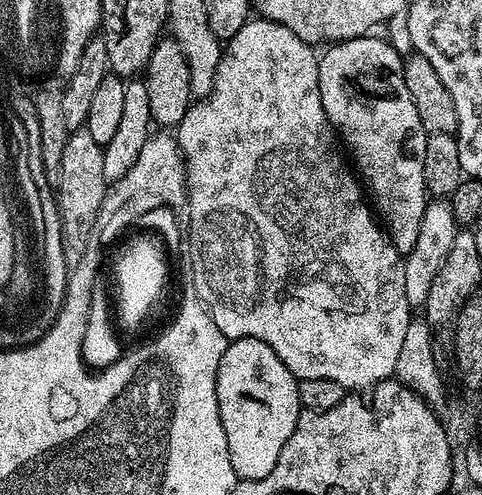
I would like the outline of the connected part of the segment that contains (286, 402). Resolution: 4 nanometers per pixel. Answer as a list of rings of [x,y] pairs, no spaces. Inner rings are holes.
[[[230,340],[217,371],[217,409],[236,476],[260,479],[277,465],[277,457],[297,425],[299,380],[265,341]]]

